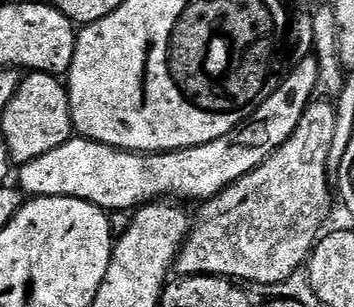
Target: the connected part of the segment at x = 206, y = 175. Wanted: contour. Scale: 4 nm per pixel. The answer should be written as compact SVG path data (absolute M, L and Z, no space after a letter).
M314 56L302 58L300 64L293 66L282 81L267 93L266 99L250 119L208 144L147 154L117 150L93 138L75 136L69 142L60 144L60 148L25 163L25 193L44 198L79 198L91 202L93 206L101 206L107 212L130 212L155 200L169 199L169 194L175 194L178 198L209 200L257 166L264 165L294 135L315 97L317 82L314 76L317 73L317 59Z

